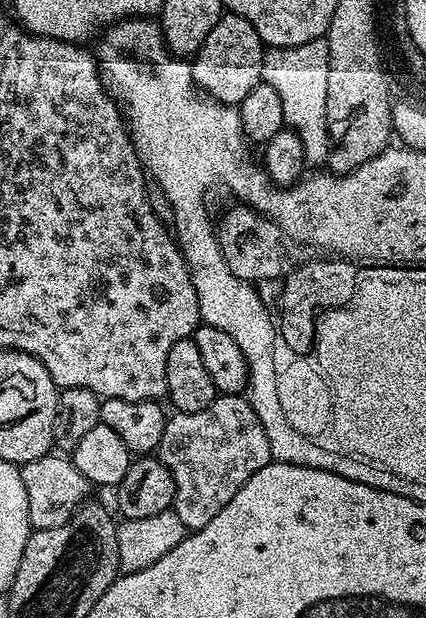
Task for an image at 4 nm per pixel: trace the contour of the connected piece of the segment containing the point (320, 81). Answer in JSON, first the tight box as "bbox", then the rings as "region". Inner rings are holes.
{"bbox":[262,37,330,168],"region":[[[325,37],[299,46],[272,46],[262,56],[262,81],[267,82],[280,96],[286,126],[300,136],[306,164],[310,168],[325,167],[330,157],[330,133],[326,115],[329,59]]]}

